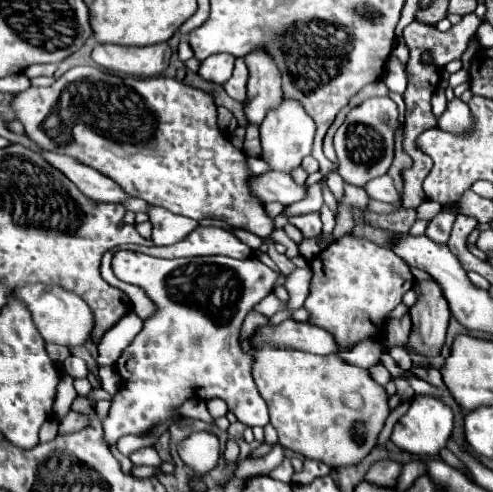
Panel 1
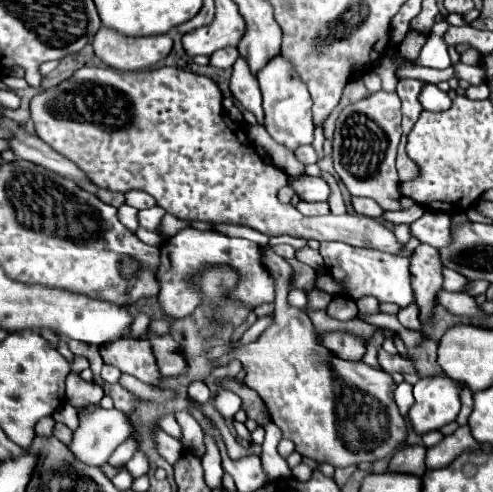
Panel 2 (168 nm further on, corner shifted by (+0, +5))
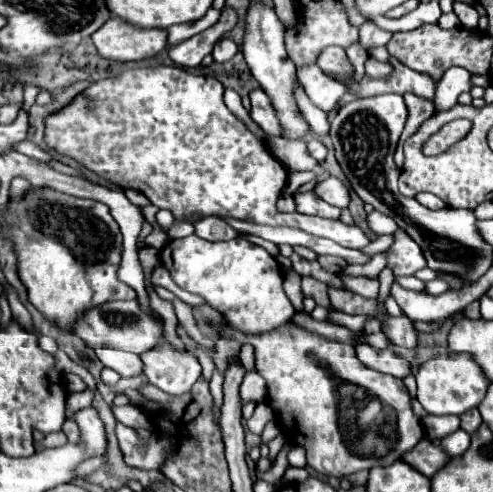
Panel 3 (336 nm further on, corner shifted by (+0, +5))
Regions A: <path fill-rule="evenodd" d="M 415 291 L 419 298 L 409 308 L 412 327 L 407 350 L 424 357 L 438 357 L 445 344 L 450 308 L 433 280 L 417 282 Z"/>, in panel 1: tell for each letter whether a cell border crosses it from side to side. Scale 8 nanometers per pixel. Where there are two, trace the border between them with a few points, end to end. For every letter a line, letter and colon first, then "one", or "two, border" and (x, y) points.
A: one

